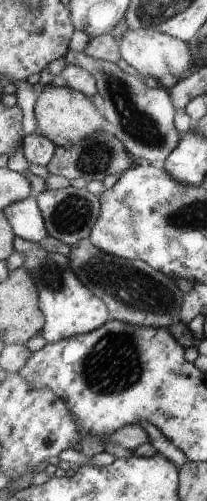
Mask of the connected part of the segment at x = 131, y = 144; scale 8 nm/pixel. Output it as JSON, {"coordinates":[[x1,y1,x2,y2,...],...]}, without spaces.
{"coordinates":[[70,50,65,61,68,65,83,66,97,78,107,123,133,158,139,158,141,163,162,165,174,153,184,134,175,126,177,106,173,104,171,89,160,84,156,88,149,88,143,76,129,75,117,63,97,60,83,51]]}

